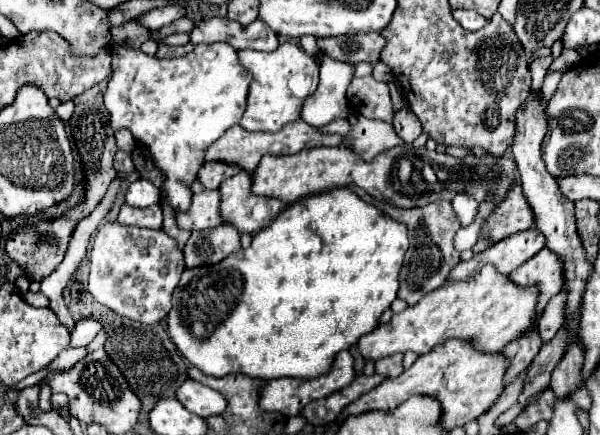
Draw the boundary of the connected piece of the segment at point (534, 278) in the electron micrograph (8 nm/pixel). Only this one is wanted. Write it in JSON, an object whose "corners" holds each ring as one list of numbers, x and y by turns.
{"corners":[[544,247,534,257,530,257,524,265,510,273,510,279,518,285,536,285,540,289,538,311,542,311,550,297,554,297,564,285,564,271,560,267,560,259]]}

